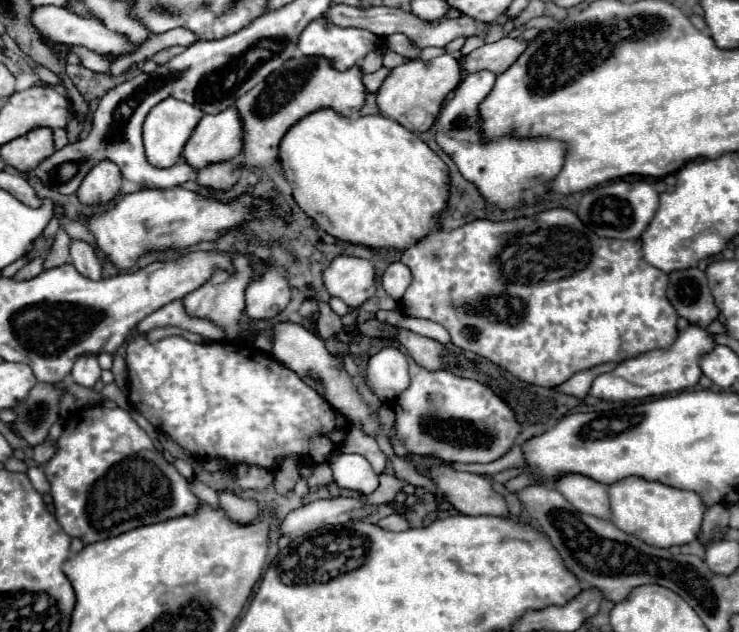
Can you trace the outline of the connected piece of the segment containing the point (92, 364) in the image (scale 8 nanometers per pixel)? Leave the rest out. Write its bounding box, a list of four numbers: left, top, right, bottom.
[72,354,100,388]

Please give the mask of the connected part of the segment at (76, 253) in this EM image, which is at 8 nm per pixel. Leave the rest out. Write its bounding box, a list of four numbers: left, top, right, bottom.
[70,240,102,280]

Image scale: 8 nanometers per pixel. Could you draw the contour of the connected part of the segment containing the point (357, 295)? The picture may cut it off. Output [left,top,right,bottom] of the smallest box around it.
[324,256,376,308]

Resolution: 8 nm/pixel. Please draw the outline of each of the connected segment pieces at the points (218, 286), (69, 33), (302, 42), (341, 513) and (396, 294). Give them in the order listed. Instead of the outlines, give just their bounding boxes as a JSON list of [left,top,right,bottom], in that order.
[[182,254,252,340],[32,6,140,56],[298,18,378,70],[280,496,378,536],[382,262,412,300]]

